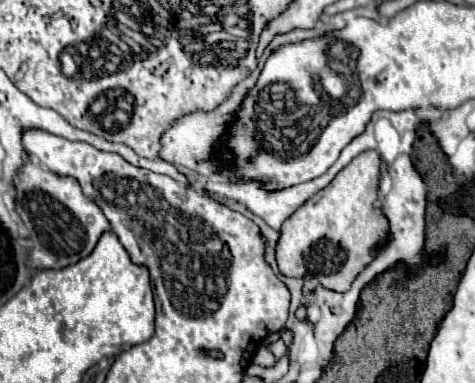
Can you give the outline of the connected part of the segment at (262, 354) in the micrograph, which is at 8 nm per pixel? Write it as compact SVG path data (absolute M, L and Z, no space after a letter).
M260 345L252 361L254 361L256 365L260 365L260 367L272 367L272 365L276 363L276 357L270 353L270 349L268 349L266 345Z

